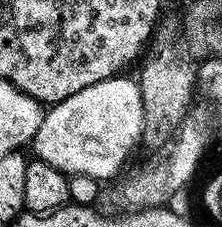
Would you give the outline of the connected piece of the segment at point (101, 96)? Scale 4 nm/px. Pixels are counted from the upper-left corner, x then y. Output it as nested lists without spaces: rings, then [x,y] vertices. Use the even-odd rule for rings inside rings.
[[[117,74],[106,78],[102,82],[94,82],[94,86],[86,86],[86,90],[78,90],[78,94],[70,94],[70,98],[66,98],[62,102],[51,105],[45,111],[44,117],[42,118],[42,126],[38,126],[38,145],[40,144],[40,149],[34,152],[35,159],[46,162],[50,166],[54,166],[58,170],[71,174],[73,177],[81,178],[88,177],[89,179],[100,182],[101,179],[108,180],[124,163],[128,160],[128,155],[136,148],[136,143],[139,145],[141,143],[142,137],[144,135],[144,111],[142,110],[142,94],[140,93],[139,83],[135,79],[132,80],[128,77],[128,74]],[[95,132],[100,132],[100,152],[96,149],[96,136]]]

